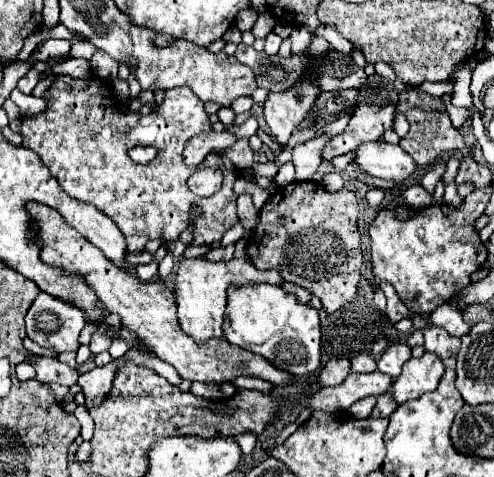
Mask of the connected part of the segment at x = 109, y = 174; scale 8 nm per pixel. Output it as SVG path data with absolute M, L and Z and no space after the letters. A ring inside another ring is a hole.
M59 75L57 81L47 89L45 97L49 99L47 111L43 111L37 117L27 117L21 119L21 135L23 135L23 145L27 149L37 151L41 161L47 165L51 175L59 181L65 193L71 197L95 205L101 213L111 217L115 225L121 229L123 237L127 239L127 251L139 253L143 245L151 239L161 239L163 243L177 241L179 235L189 227L189 213L187 209L191 203L197 203L201 207L201 217L193 223L193 239L195 243L213 243L219 241L229 227L233 227L237 219L237 195L233 193L233 183L239 177L237 169L231 169L231 173L223 173L223 187L211 197L195 197L195 193L189 191L187 187L187 177L201 167L215 167L221 169L221 159L215 151L211 151L205 161L199 167L187 167L181 159L187 141L199 133L209 133L211 131L211 121L209 115L203 109L203 101L193 95L189 87L175 87L165 93L165 101L159 105L159 113L151 115L139 115L139 113L129 113L129 111L117 111L115 101L113 101L113 91L107 85L107 91L101 93L99 89L99 79L97 77L87 77L87 79L71 79L67 75ZM135 145L151 145L157 149L157 157L145 165L137 165L129 159L127 151Z

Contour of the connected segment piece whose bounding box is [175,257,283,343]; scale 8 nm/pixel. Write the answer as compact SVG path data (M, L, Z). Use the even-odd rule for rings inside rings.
M203 257L199 259L185 259L179 265L177 271L177 281L175 281L175 295L177 295L177 305L179 305L179 323L181 329L193 337L197 343L207 343L211 339L225 339L223 335L223 313L225 313L225 297L227 297L227 287L235 283L235 285L245 285L245 283L273 283L273 285L281 285L281 275L273 273L273 271L257 271L257 267L249 261L249 259L231 259L229 263L221 261L221 263L211 263Z

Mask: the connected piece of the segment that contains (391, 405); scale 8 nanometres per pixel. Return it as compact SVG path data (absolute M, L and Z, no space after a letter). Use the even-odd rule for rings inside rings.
M385 391L381 397L377 397L377 405L373 407L371 417L377 417L377 419L379 419L379 417L389 417L395 409L397 409L397 403L393 401L391 393Z

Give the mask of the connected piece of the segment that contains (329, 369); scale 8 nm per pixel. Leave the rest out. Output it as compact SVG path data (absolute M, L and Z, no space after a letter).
M335 357L335 359L329 359L329 361L325 363L325 367L319 371L317 383L323 385L323 387L339 385L347 375L349 375L349 359Z

